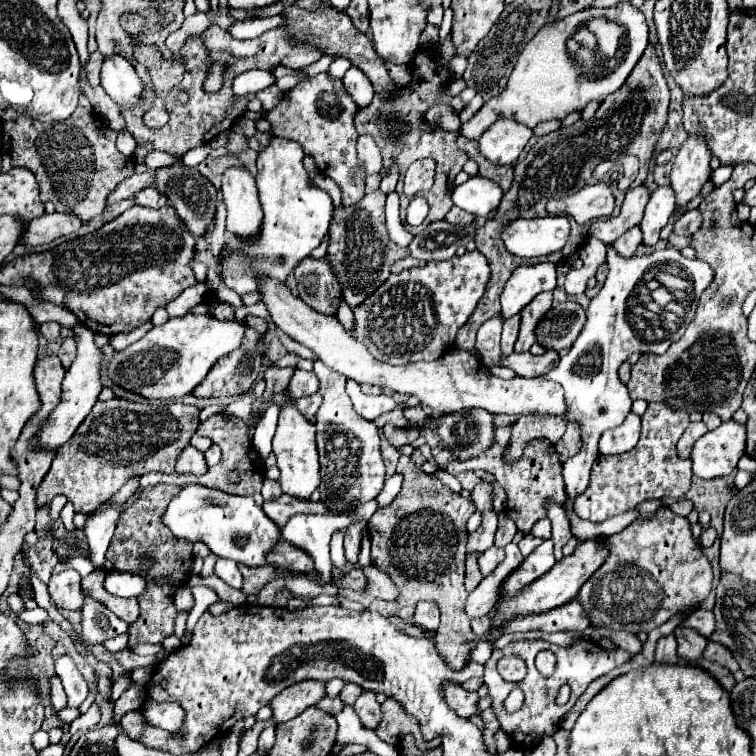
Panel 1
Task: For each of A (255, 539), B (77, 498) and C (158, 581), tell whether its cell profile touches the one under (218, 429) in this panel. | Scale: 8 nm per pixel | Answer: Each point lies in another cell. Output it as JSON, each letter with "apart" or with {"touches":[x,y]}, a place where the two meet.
{"A":{"touches":[223,491]},"B":{"touches":[158,471]},"C":{"touches":[160,483]}}

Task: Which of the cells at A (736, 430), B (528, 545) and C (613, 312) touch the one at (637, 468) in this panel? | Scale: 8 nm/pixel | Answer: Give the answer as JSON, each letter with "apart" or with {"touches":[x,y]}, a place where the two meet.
{"A":{"touches":[691,467]},"B":"apart","C":{"touches":[588,479]}}

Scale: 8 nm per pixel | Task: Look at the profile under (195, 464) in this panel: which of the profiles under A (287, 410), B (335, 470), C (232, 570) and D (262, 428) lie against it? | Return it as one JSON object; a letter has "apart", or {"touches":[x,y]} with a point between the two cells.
{"A":"apart","B":"apart","C":"apart","D":"apart"}

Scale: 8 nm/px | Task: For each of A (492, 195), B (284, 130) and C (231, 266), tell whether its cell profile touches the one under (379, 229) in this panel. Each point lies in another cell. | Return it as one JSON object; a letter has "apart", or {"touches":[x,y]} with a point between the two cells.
{"A":"apart","B":{"touches":[354,203]},"C":{"touches":[331,220]}}

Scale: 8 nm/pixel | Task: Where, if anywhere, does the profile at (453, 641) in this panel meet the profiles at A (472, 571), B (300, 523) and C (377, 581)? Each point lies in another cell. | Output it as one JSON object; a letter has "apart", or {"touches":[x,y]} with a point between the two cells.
{"A":{"touches":[464,577]},"B":{"touches":[372,515]},"C":{"touches":[390,578]}}

